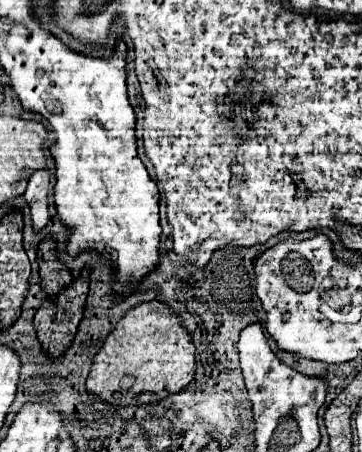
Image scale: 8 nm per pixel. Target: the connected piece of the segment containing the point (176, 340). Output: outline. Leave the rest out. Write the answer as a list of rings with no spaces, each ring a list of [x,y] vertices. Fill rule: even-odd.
[[[158,301],[142,303],[130,309],[116,329],[106,339],[104,347],[94,357],[90,375],[86,379],[86,391],[96,395],[98,399],[114,405],[114,407],[134,407],[134,405],[150,405],[166,399],[172,393],[180,393],[194,379],[194,343],[186,329],[182,329],[180,319],[172,313],[170,307]]]

